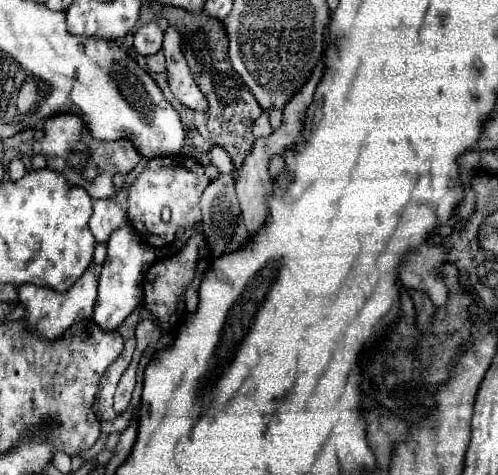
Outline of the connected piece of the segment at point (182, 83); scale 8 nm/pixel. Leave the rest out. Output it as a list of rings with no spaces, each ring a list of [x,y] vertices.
[[[167,26],[163,36],[163,52],[167,62],[167,74],[169,74],[169,90],[175,94],[175,98],[197,112],[209,114],[209,104],[199,86],[195,84],[187,60],[181,50],[181,32],[175,26]]]

